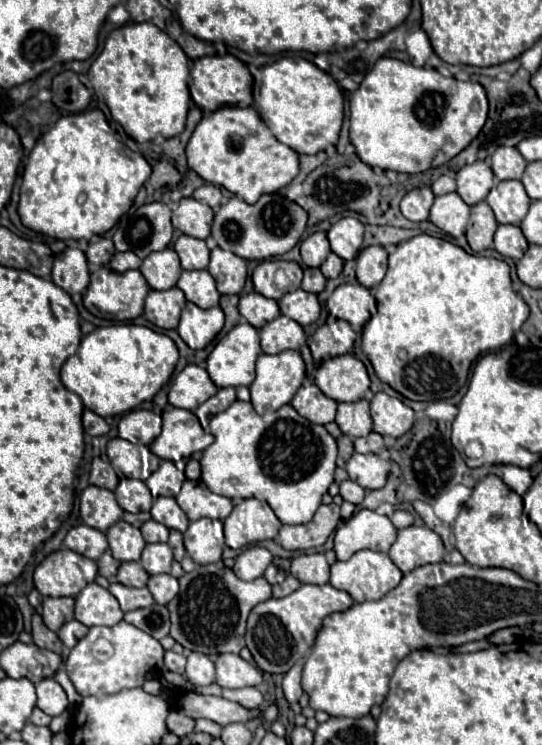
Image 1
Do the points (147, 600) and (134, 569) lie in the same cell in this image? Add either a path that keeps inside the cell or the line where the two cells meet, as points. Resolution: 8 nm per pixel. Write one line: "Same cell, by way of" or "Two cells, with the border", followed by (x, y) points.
Two cells, with the border (115, 580), (123, 584), (123, 586), (133, 588), (147, 587)

